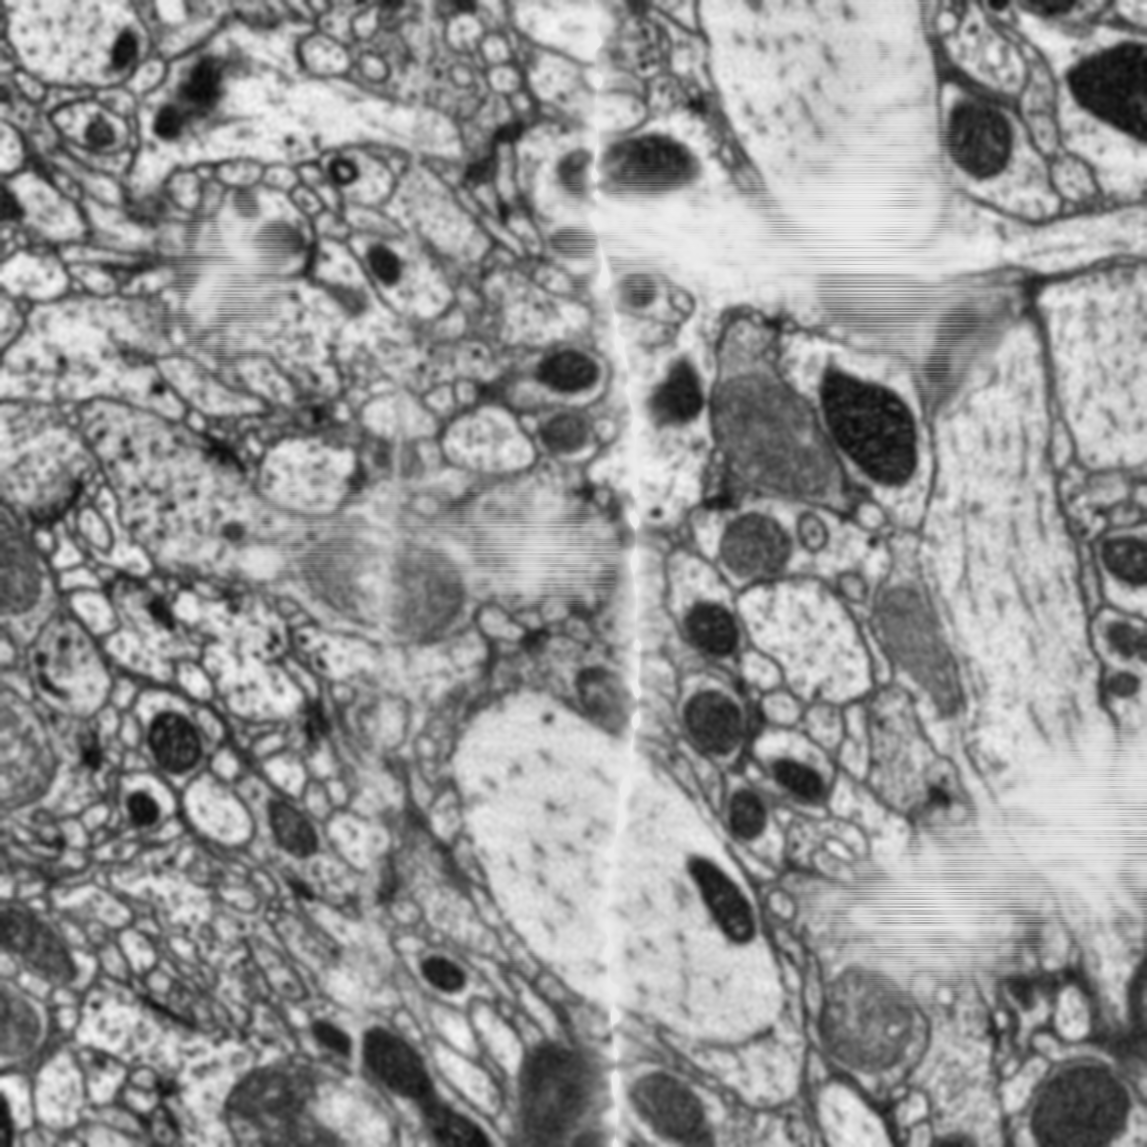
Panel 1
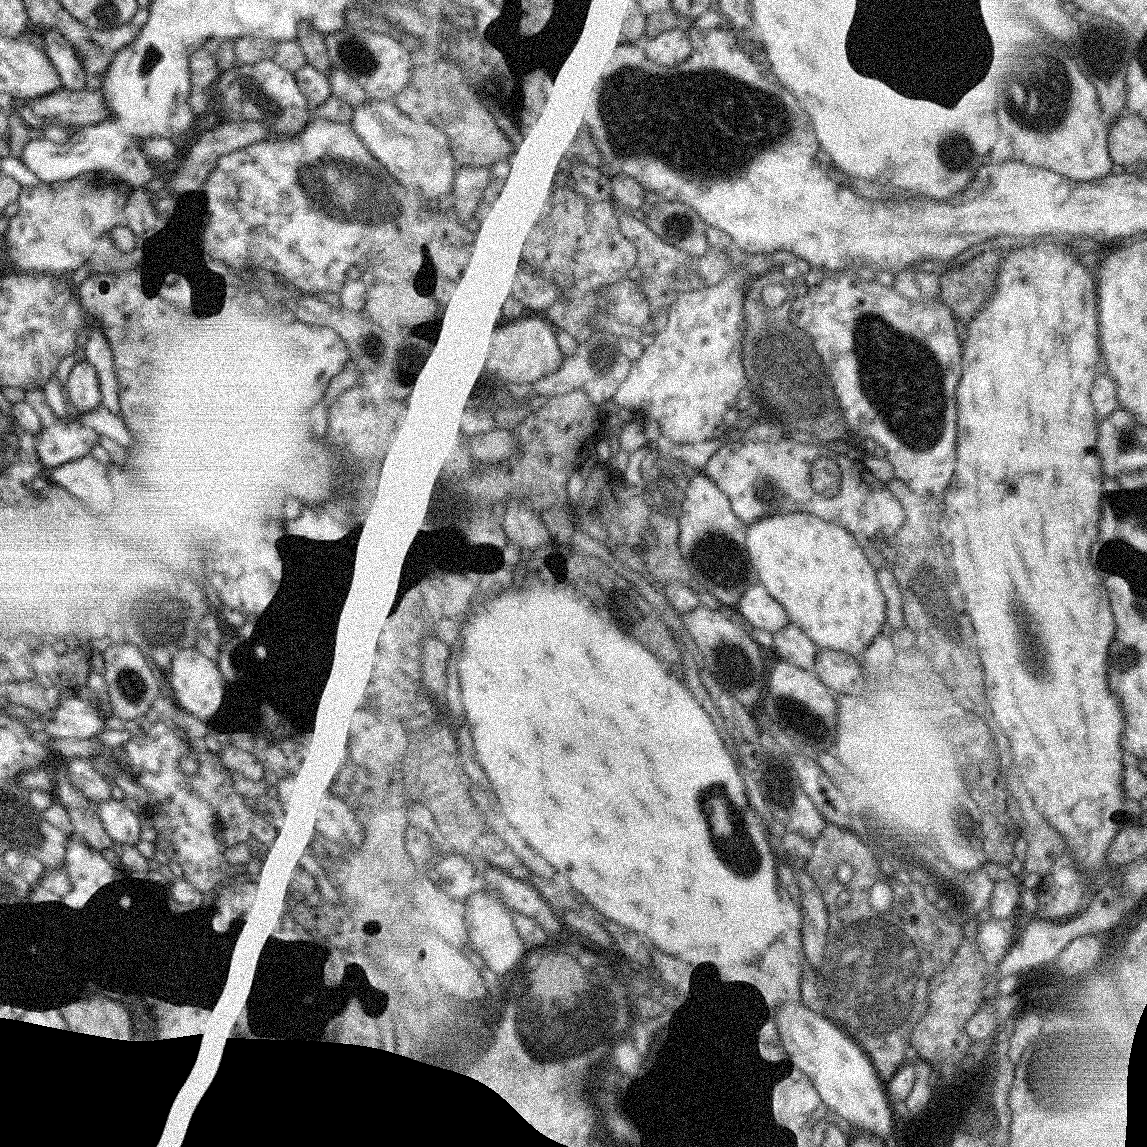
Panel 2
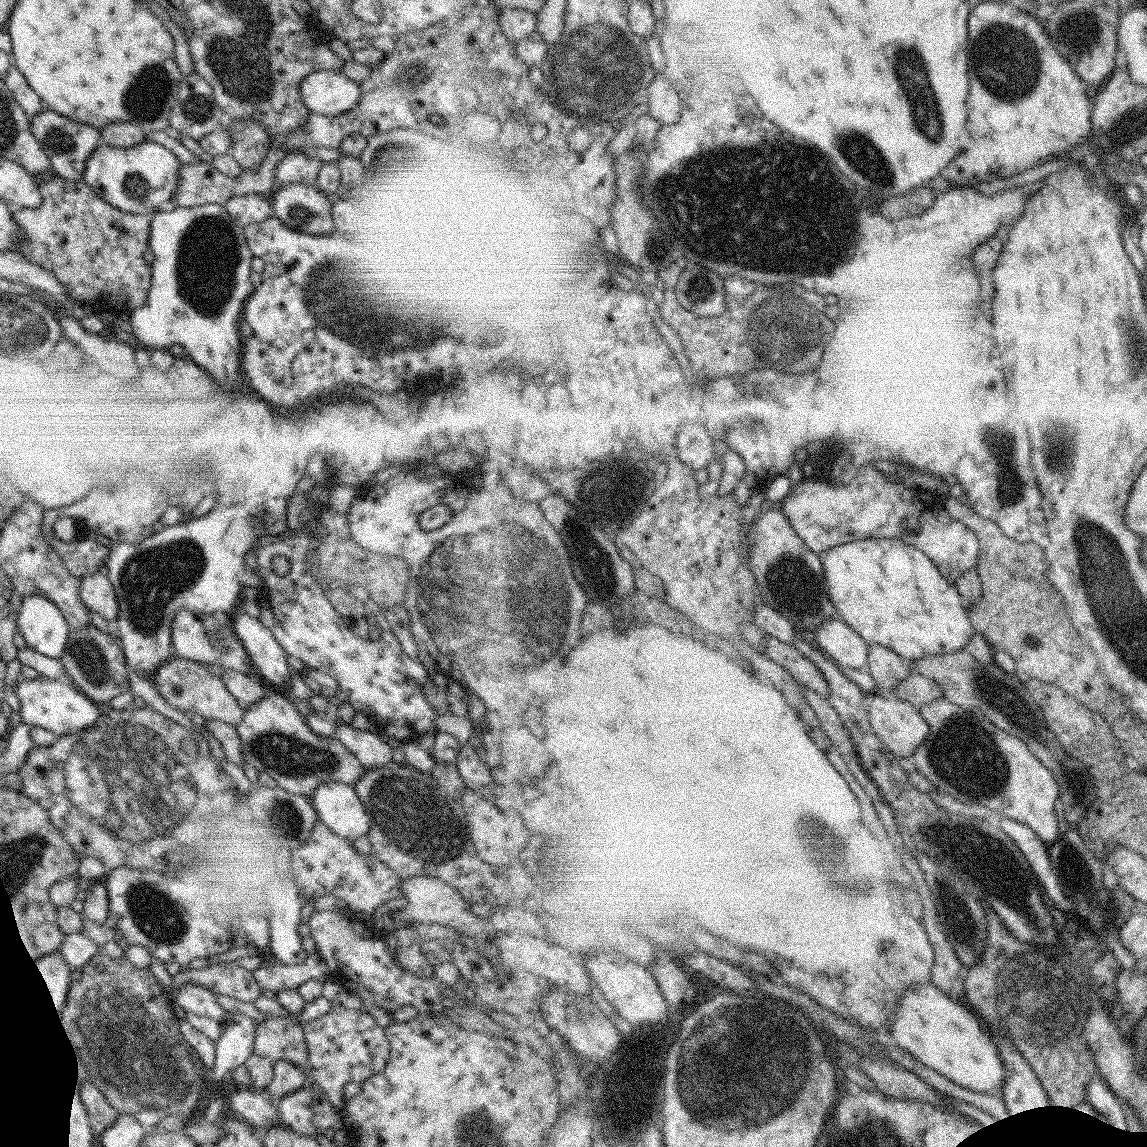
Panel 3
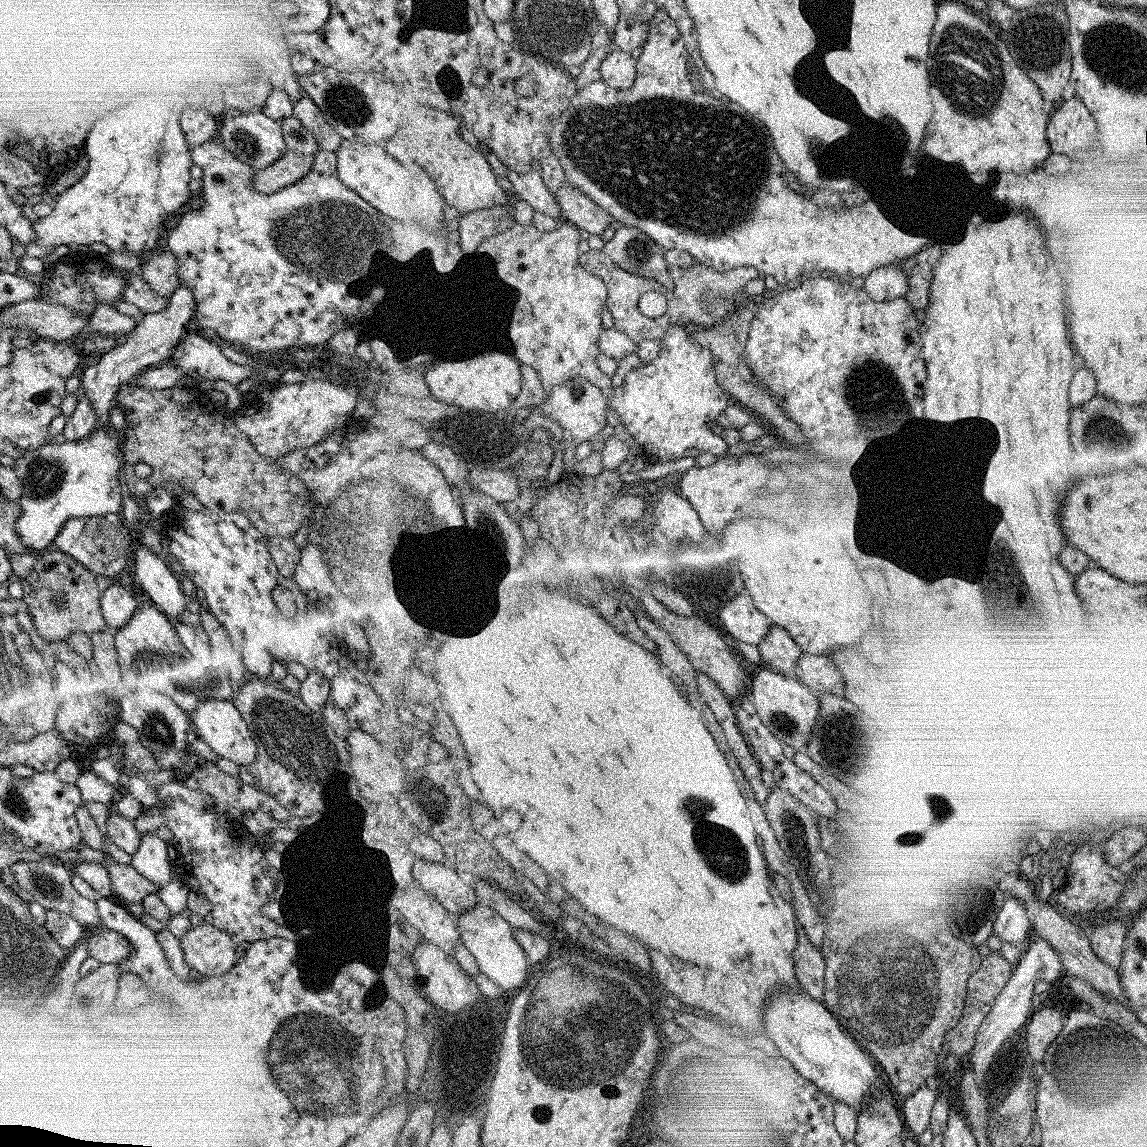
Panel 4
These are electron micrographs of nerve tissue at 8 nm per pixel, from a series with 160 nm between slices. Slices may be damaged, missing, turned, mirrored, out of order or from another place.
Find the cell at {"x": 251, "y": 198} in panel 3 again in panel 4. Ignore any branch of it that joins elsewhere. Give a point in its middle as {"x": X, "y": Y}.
{"x": 197, "y": 125}

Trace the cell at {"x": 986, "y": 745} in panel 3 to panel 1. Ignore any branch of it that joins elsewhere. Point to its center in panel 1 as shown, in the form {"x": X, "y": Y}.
{"x": 892, "y": 837}

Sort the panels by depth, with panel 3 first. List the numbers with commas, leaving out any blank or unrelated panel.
3, 4, 2, 1

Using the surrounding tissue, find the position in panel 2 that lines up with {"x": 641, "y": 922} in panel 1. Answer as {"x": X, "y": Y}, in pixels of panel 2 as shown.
{"x": 655, "y": 869}

